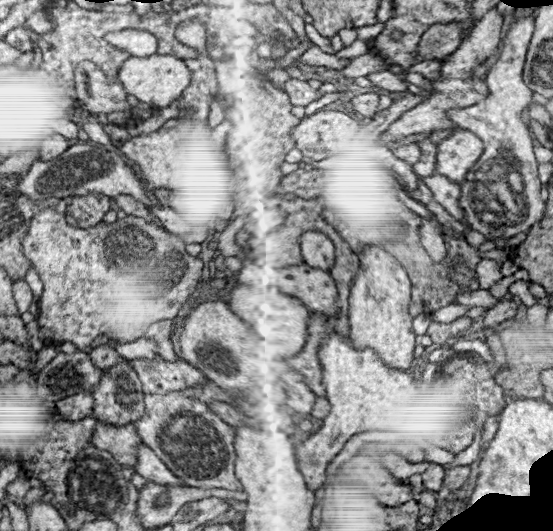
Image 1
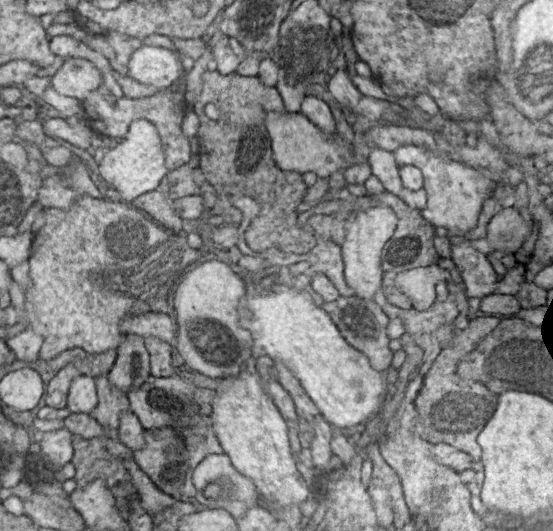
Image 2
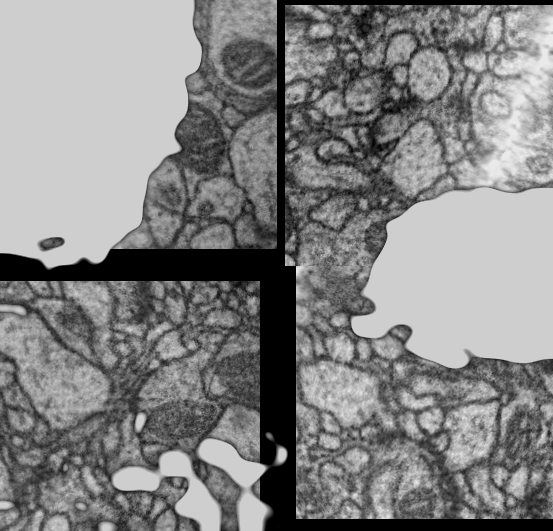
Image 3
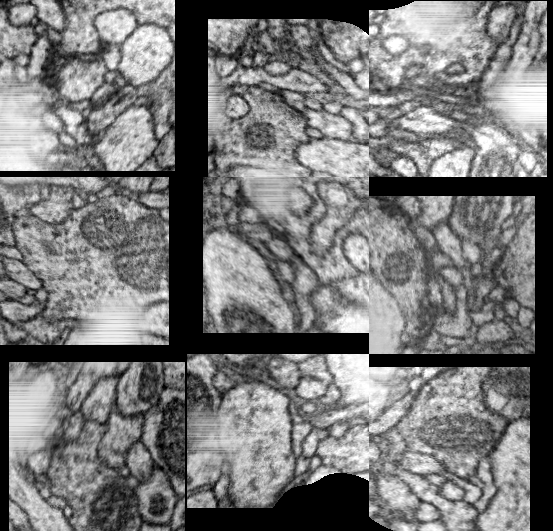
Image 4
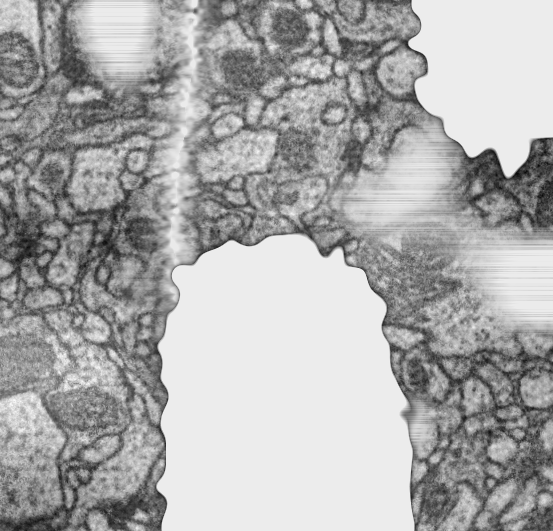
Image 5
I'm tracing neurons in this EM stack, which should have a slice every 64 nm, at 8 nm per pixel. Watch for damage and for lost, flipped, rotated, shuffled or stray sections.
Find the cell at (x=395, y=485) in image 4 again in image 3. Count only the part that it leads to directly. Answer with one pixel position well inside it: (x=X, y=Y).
(x=142, y=503)

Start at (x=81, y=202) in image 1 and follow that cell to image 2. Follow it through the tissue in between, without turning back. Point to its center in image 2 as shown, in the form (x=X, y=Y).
(x=52, y=195)

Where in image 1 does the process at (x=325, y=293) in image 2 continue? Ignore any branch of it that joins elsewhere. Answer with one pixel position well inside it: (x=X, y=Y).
(x=319, y=251)

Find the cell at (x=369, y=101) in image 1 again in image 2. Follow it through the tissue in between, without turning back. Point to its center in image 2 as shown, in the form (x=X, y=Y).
(x=343, y=86)

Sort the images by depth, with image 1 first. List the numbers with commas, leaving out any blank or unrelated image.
1, 4, 3, 5, 2

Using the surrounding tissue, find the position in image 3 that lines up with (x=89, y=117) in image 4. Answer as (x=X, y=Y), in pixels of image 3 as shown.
(x=377, y=129)

